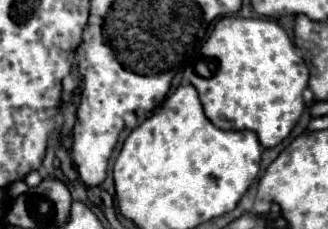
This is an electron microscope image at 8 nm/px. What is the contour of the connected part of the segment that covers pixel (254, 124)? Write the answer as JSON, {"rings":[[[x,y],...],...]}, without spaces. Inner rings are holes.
{"rings":[[[224,16],[216,22],[214,32],[200,50],[198,62],[194,68],[186,70],[186,78],[198,90],[208,120],[222,130],[252,130],[258,134],[264,148],[278,146],[302,116],[302,92],[308,86],[308,74],[308,66],[304,64],[298,48],[290,42],[284,28],[280,28],[274,20],[238,16]]]}

